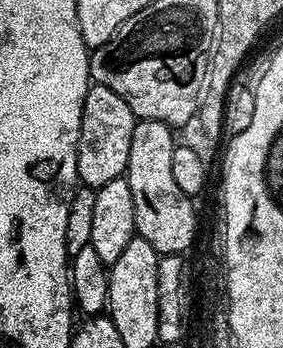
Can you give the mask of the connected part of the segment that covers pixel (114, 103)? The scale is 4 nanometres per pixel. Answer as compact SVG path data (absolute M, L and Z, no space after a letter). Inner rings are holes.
M92 82L85 93L85 105L81 113L81 133L77 149L77 173L79 183L85 187L98 189L101 185L109 185L109 181L124 178L129 161L129 141L133 137L136 117L113 93L113 89L105 89L105 85Z

